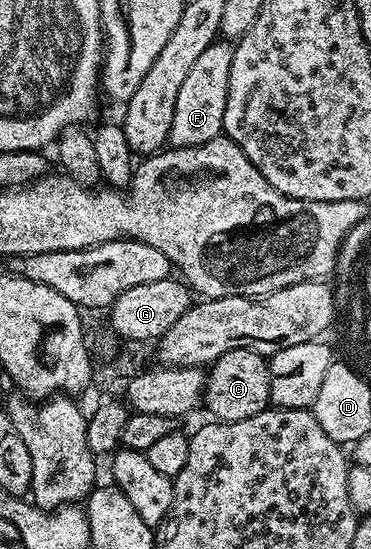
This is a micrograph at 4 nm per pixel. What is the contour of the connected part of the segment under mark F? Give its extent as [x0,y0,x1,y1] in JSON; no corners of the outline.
[167,41,234,147]

